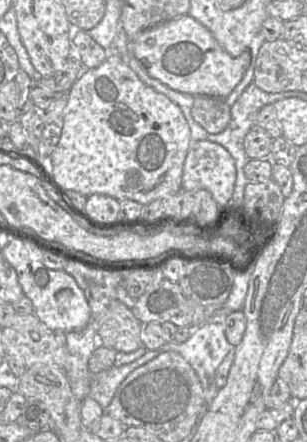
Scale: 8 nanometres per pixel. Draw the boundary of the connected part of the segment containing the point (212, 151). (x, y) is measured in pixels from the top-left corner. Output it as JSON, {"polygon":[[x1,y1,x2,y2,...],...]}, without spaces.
{"polygon":[[209,140,191,143,183,165,182,189,188,192,207,190,220,208,229,209,231,205,228,203,234,192,235,181,235,161,223,146]]}

